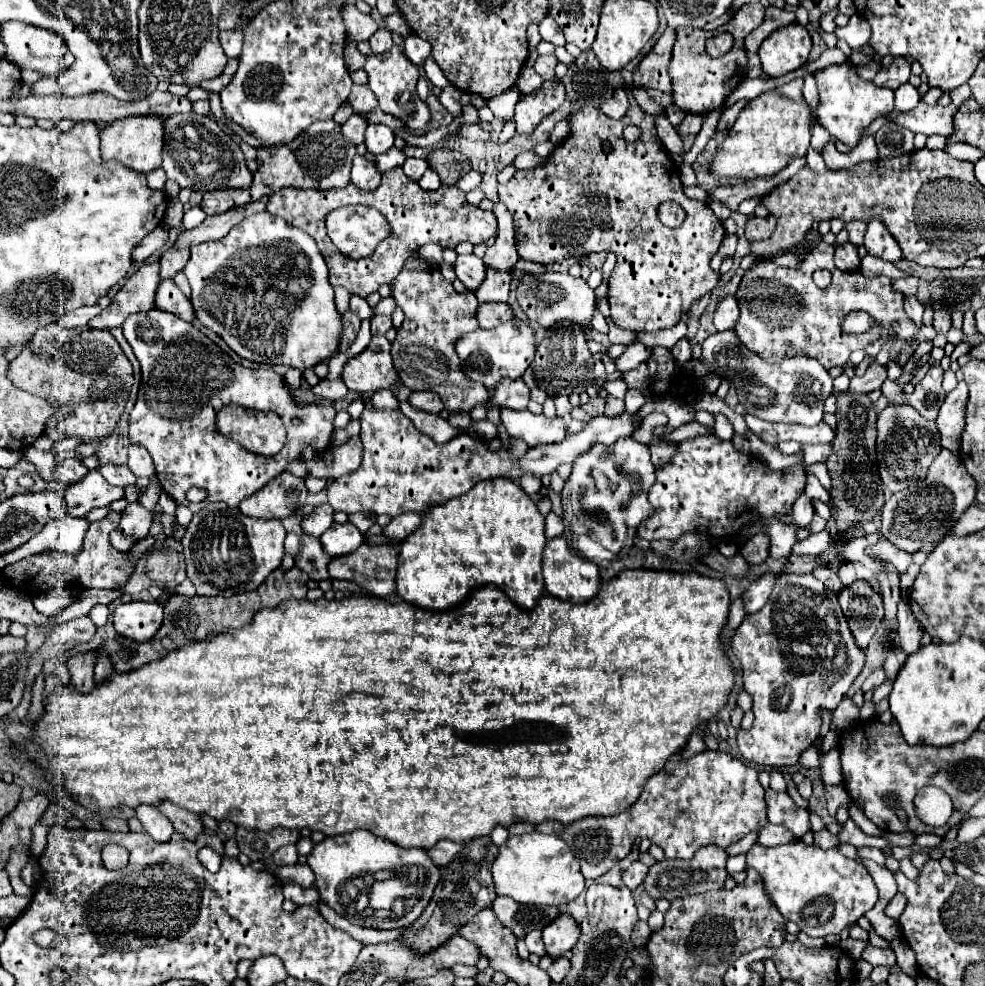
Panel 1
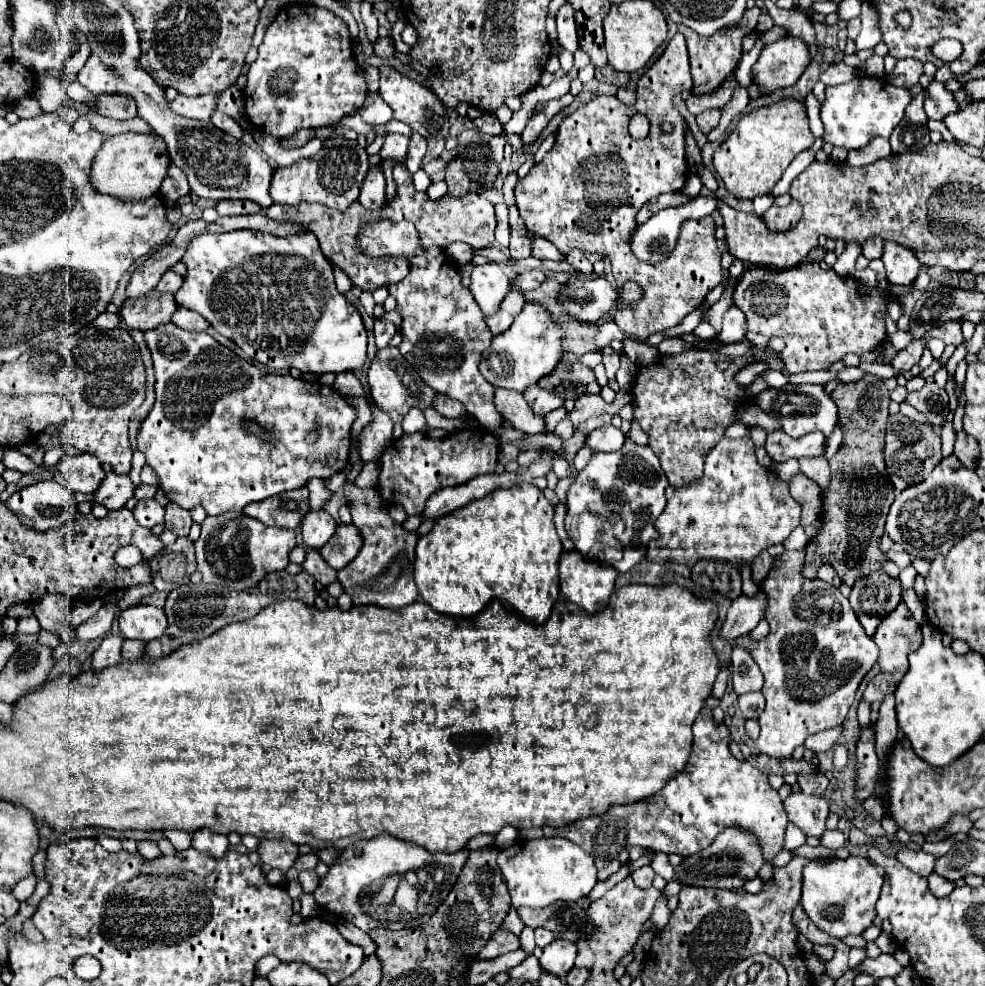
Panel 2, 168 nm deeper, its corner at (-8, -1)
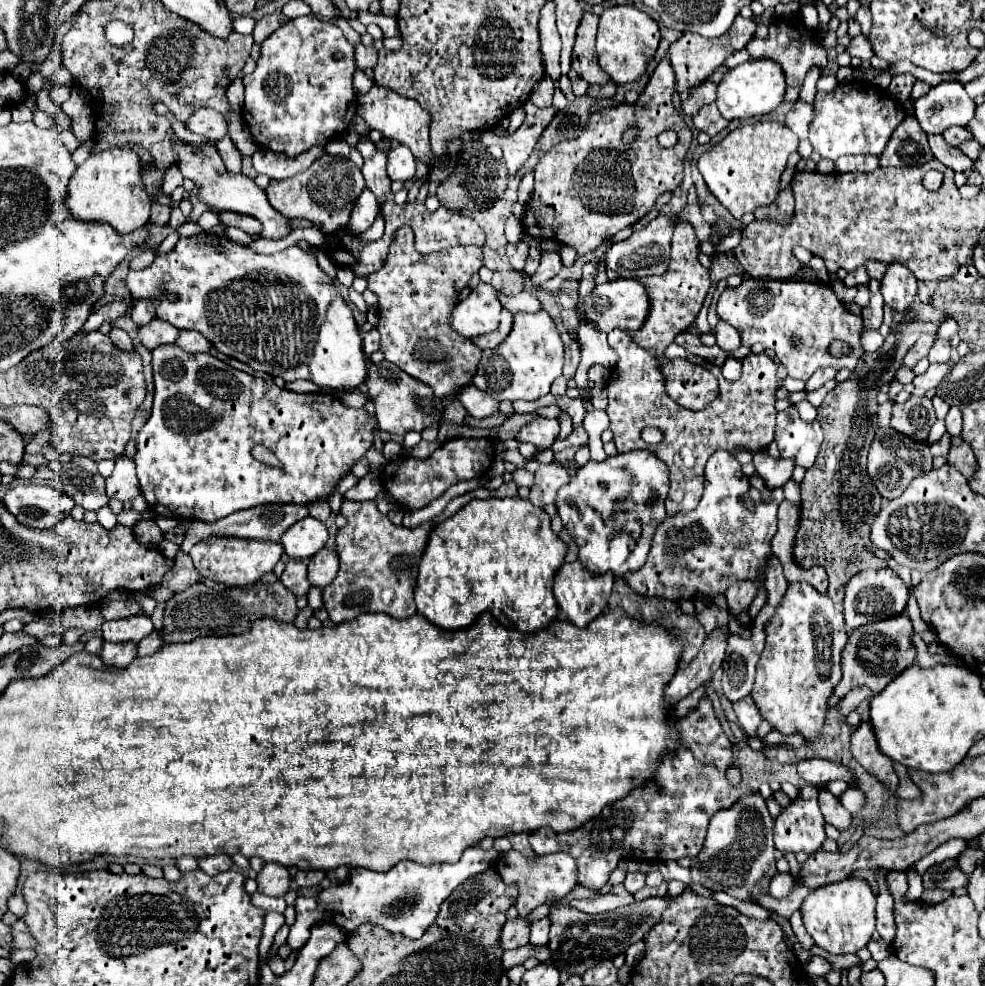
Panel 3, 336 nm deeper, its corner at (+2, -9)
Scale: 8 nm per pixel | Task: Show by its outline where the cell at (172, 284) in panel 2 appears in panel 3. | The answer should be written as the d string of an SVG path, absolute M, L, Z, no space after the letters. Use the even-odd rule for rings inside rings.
M137 301L131 309L131 319L143 327L147 325L151 319L155 319L155 307L151 305L151 301Z

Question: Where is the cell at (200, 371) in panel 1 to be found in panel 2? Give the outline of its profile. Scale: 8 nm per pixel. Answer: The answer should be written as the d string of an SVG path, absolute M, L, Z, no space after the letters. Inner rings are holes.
M175 323L149 329L143 337L155 365L155 405L139 427L137 449L157 473L169 501L183 509L201 505L207 515L221 515L225 511L241 511L245 505L277 493L299 489L313 477L327 479L345 467L351 447L349 431L357 413L333 387L295 379L289 373L263 371L217 343L211 335L183 331ZM243 419L253 419L269 429L275 443L267 445L249 435L241 425ZM315 427L319 427L319 439L315 445L307 445L305 435Z

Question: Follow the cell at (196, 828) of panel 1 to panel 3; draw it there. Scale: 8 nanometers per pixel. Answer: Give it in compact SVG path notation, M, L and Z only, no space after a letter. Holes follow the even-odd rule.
M207 857L207 861L199 861L199 867L207 875L217 875L217 873L229 871L233 867L233 859L231 857Z

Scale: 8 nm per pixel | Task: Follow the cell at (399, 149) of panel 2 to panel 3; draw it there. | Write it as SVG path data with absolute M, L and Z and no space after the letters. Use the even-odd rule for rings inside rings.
M395 145L387 153L387 173L391 181L409 181L415 177L415 157L405 145Z

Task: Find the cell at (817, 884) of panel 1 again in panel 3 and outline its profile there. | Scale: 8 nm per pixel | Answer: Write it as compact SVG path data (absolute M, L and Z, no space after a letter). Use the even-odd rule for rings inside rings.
M847 877L839 883L829 883L815 889L801 905L807 933L815 939L815 945L829 953L857 953L871 941L875 931L875 893L865 879Z

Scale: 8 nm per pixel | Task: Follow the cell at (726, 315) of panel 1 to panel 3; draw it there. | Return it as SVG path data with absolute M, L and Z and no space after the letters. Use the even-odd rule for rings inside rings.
M719 321L717 329L715 329L715 337L717 337L717 345L725 351L725 353L733 353L739 345L741 345L741 337L737 333L735 327Z

